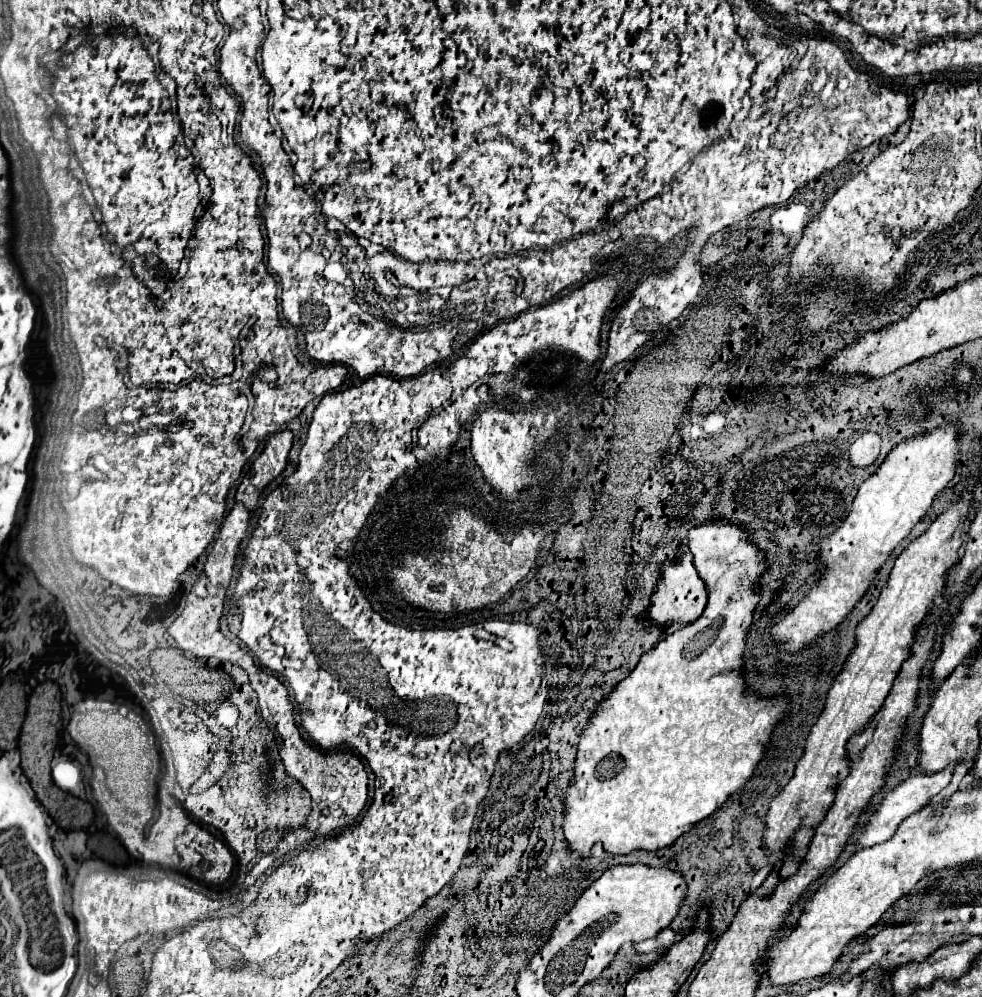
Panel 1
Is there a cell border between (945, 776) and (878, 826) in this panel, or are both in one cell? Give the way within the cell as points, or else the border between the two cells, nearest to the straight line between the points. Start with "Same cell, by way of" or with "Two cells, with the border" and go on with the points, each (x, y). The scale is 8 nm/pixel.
Same cell, by way of (910, 789), (899, 809)

